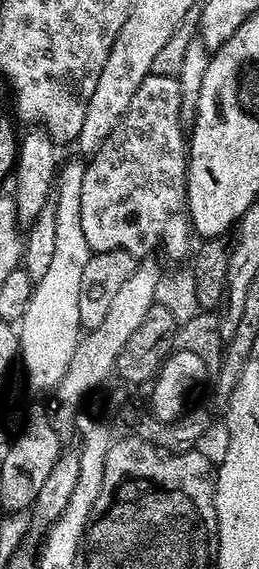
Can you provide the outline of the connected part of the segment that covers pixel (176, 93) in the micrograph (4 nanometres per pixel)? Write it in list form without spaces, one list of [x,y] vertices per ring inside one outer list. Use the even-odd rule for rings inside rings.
[[[149,74],[142,86],[138,86],[138,91],[130,101],[130,106],[126,114],[114,126],[114,130],[106,138],[99,150],[87,161],[84,177],[82,178],[82,234],[86,234],[86,242],[93,253],[109,252],[110,250],[126,250],[131,252],[137,258],[147,257],[152,254],[155,248],[164,247],[164,252],[172,260],[180,260],[188,252],[188,239],[193,239],[194,229],[192,221],[189,219],[188,207],[188,146],[189,141],[186,139],[186,125],[180,120],[180,111],[182,110],[182,90],[180,81],[177,77],[158,77]]]

